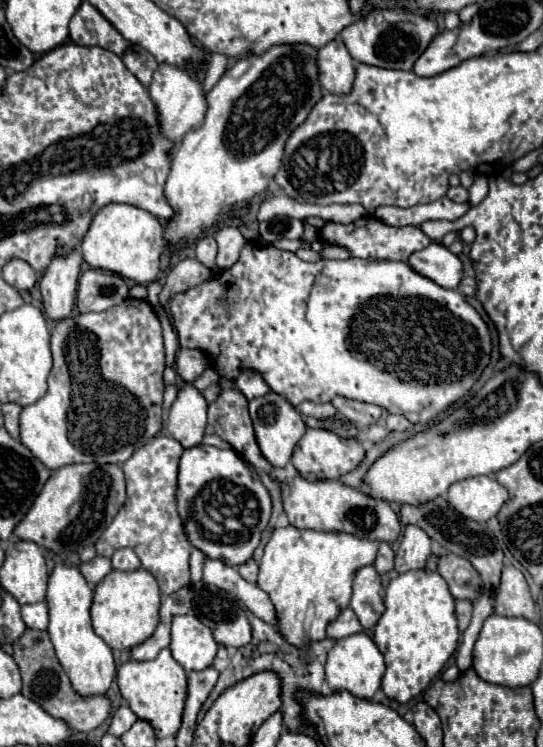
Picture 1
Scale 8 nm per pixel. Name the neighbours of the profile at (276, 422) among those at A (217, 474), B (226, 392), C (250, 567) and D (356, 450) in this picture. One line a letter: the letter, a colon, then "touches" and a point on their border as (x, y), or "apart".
A: apart
B: touches (256, 439)
C: apart
D: touches (297, 443)

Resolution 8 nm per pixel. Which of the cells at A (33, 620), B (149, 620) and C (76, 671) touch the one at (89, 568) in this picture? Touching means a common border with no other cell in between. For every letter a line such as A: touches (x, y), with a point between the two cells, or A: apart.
A: apart
B: touches (103, 579)
C: touches (84, 576)

